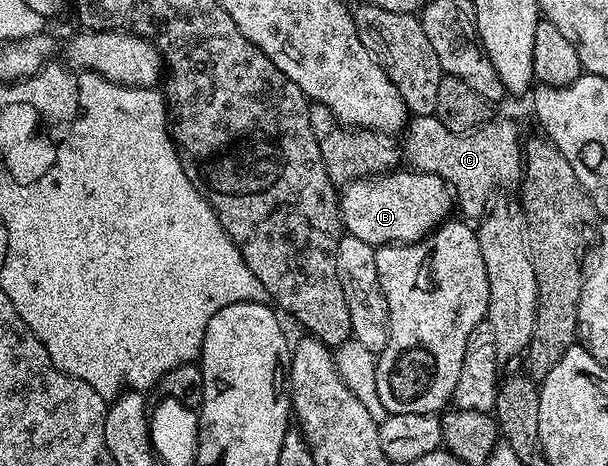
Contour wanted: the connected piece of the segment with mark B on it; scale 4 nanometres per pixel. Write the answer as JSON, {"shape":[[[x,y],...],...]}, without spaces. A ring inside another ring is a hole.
{"shape":[[[398,169],[376,177],[367,179],[357,179],[353,183],[344,184],[343,190],[339,195],[339,202],[341,205],[341,226],[346,232],[355,237],[359,237],[359,241],[367,241],[374,249],[383,247],[391,243],[417,243],[419,240],[424,239],[426,235],[431,235],[436,227],[440,227],[442,223],[450,218],[449,210],[454,210],[455,200],[453,192],[448,183],[444,183],[438,175],[427,175],[416,169]]]}

